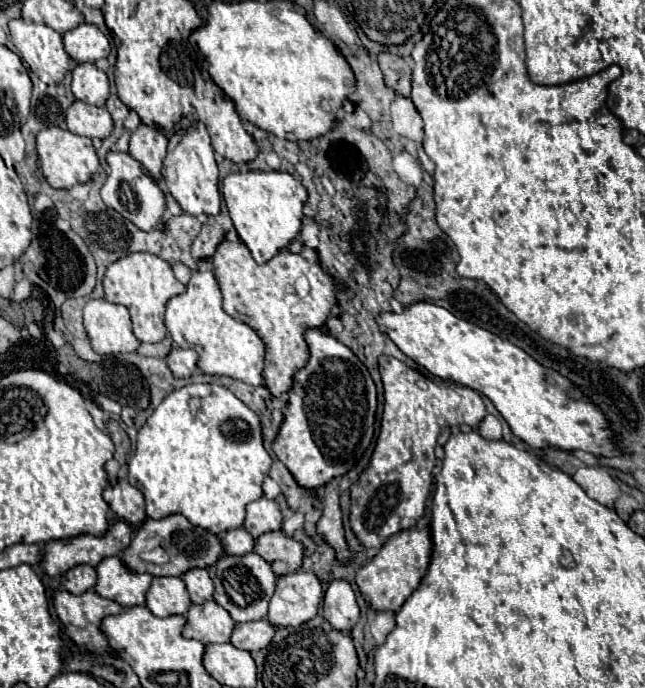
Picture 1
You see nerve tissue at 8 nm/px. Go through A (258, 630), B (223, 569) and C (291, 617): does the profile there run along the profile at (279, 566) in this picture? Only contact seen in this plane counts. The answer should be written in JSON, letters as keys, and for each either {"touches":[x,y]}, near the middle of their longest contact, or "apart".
{"A":"apart","B":{"touches":[266,561]},"C":{"touches":[288,573]}}

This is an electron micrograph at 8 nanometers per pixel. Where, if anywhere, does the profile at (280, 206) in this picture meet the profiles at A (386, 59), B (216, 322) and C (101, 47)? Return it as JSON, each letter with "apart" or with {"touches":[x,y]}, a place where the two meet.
{"A":"apart","B":"apart","C":"apart"}

